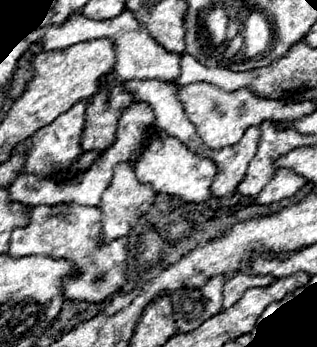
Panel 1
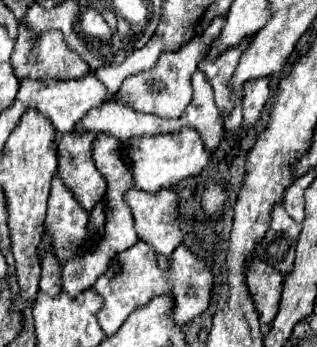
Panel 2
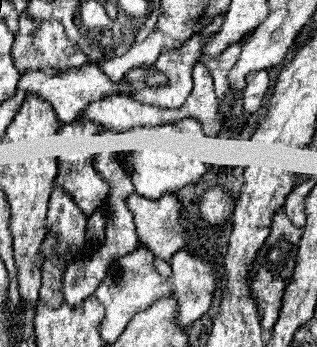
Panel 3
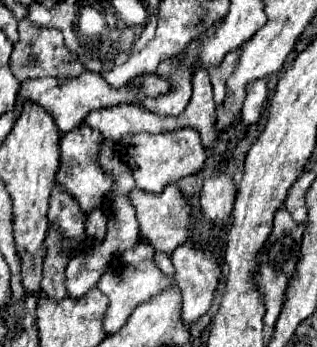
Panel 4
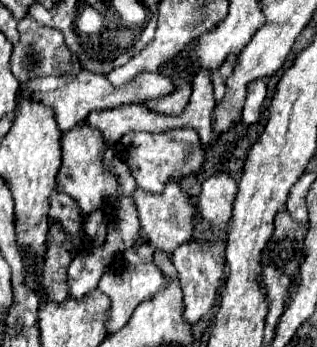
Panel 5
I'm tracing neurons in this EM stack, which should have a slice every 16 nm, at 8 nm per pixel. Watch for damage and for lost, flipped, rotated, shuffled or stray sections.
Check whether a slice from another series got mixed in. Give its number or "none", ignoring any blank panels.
none

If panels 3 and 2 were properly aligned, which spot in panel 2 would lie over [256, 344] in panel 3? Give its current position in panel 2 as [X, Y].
[256, 340]

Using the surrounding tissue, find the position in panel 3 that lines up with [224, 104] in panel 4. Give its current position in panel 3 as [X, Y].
[225, 95]

